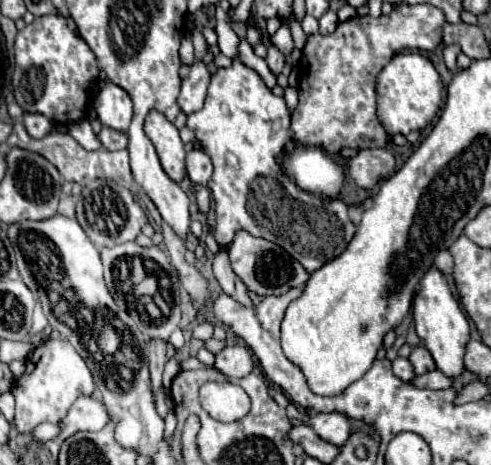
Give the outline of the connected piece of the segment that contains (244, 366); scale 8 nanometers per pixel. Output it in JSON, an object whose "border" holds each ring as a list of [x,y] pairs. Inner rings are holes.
{"border":[[[244,345],[224,347],[224,349],[216,355],[214,367],[216,367],[218,371],[222,371],[226,377],[246,377],[246,375],[250,375],[252,369],[254,369],[252,353],[250,353],[250,349],[244,347]]]}

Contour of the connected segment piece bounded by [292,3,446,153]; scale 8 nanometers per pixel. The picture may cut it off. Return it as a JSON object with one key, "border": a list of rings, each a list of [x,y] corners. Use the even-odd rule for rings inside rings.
{"border":[[[398,5],[390,15],[352,17],[330,35],[310,35],[298,65],[300,101],[292,111],[294,141],[338,153],[342,147],[384,147],[388,135],[376,117],[376,75],[400,51],[434,51],[442,43],[446,17],[434,5]]]}

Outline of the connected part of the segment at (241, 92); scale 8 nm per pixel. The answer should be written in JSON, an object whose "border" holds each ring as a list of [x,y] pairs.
{"border":[[[216,5],[216,33],[220,51],[234,57],[234,63],[220,67],[210,77],[204,107],[192,113],[186,123],[214,163],[208,189],[216,199],[216,241],[220,247],[226,247],[238,229],[246,229],[284,247],[308,273],[314,273],[348,247],[356,227],[348,217],[344,201],[302,191],[288,181],[276,163],[276,155],[290,141],[290,109],[284,97],[272,95],[256,71],[236,61],[238,35],[230,29],[228,13],[220,5]]]}

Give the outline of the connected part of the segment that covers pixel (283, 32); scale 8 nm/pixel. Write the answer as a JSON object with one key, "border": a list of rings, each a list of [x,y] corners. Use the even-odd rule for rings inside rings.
{"border":[[[284,23],[284,25],[272,35],[270,41],[272,41],[284,55],[290,55],[292,49],[294,49],[294,43],[292,43],[292,35],[290,35],[290,27],[288,27],[288,23]]]}

